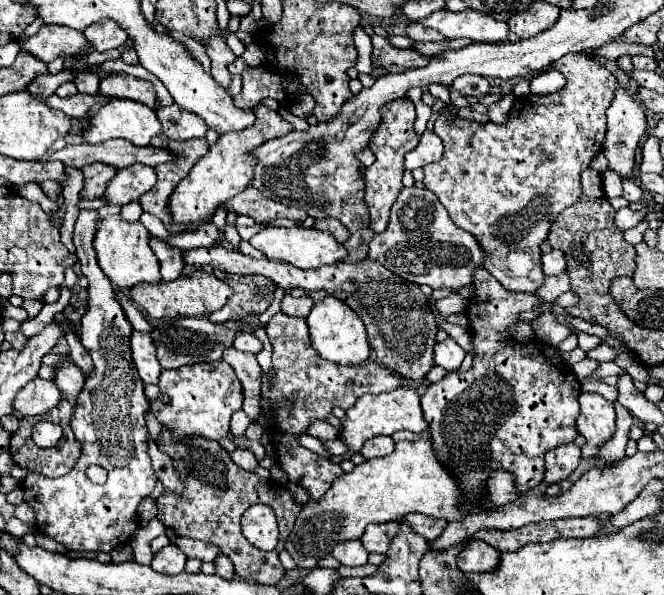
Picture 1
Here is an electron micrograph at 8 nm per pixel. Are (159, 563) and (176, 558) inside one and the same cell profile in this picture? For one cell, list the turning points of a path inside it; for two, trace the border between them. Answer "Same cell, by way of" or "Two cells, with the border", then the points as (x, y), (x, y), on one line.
Same cell, by way of (165, 555)

